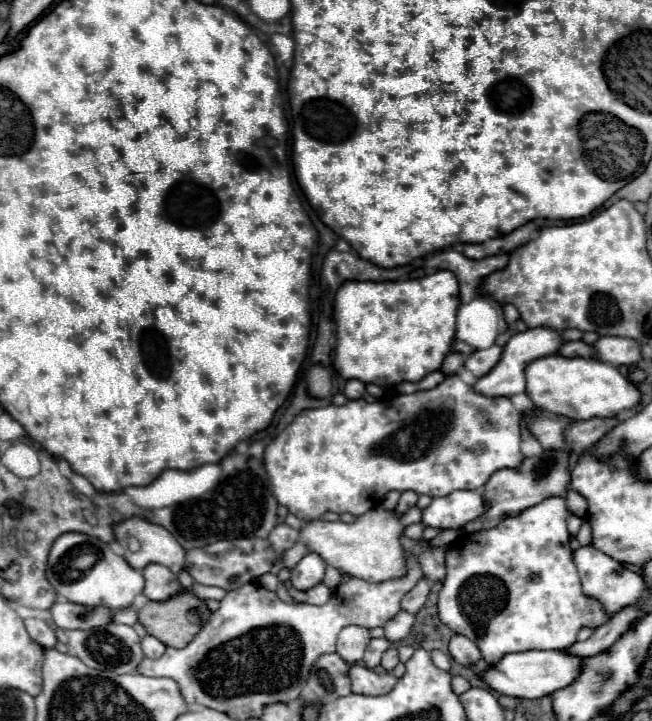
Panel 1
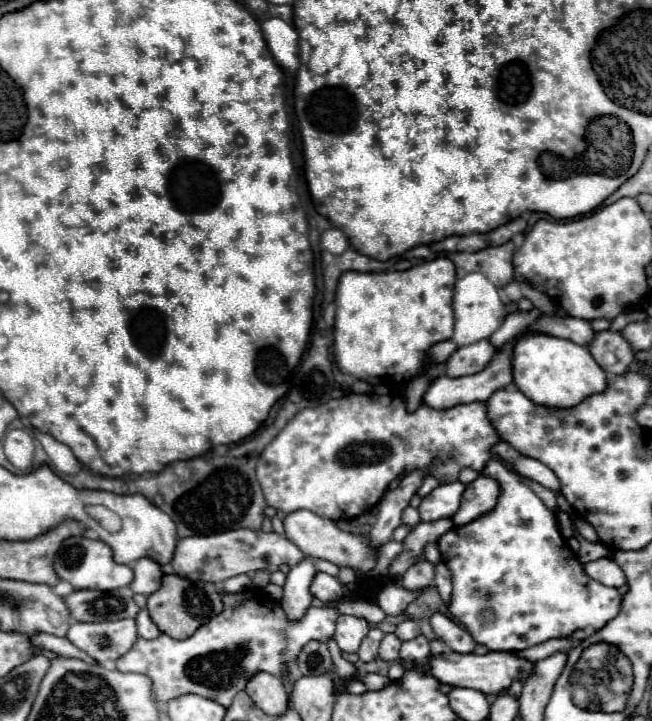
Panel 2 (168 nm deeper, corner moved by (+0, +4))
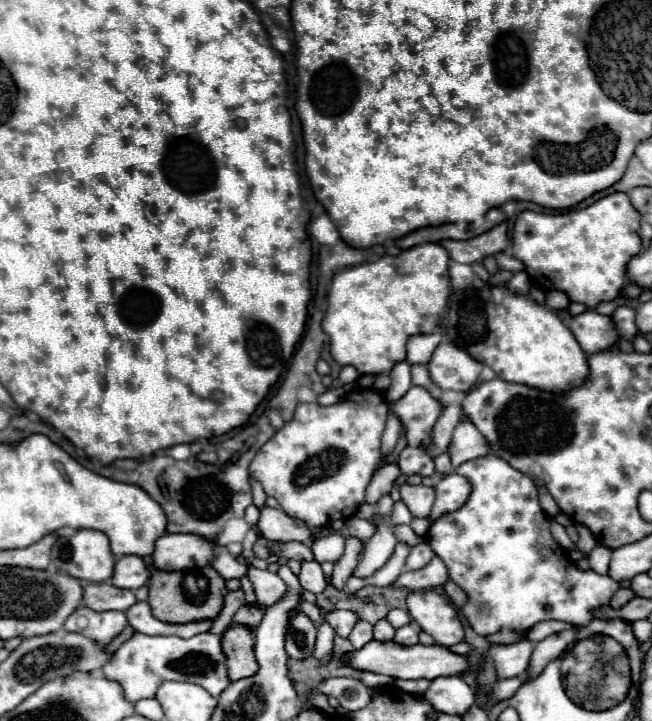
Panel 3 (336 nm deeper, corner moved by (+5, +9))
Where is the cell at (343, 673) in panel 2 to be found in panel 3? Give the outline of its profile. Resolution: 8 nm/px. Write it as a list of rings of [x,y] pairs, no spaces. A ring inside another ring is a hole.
[[[301,595],[301,599],[299,599],[299,605],[301,605],[301,611],[313,621],[313,623],[321,623],[321,613],[319,613],[319,609],[311,603],[311,601],[307,601],[305,599],[305,595]]]

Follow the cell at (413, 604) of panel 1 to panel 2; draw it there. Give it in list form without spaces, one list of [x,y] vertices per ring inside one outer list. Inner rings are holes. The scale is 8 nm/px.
[[[420,562],[420,564],[414,564],[408,568],[408,572],[402,576],[400,584],[406,590],[418,592],[418,590],[428,588],[432,584],[432,580],[434,580],[434,566],[430,562]]]

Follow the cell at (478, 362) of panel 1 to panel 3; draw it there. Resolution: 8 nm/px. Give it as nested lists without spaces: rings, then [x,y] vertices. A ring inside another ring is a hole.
[[[441,343],[427,363],[429,377],[435,385],[443,391],[453,389],[459,393],[465,393],[475,385],[481,367],[483,365],[479,361],[453,343]]]

